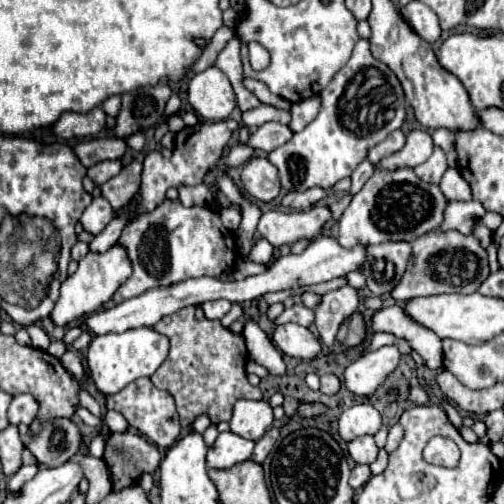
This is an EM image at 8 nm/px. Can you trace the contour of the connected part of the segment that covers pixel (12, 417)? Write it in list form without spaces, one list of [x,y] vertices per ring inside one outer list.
[[[19,394],[9,404],[9,410],[7,410],[9,424],[31,424],[37,416],[37,410],[39,410],[39,404],[31,394]]]

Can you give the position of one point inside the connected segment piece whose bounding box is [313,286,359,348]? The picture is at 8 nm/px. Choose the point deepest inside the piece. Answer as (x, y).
(334, 306)

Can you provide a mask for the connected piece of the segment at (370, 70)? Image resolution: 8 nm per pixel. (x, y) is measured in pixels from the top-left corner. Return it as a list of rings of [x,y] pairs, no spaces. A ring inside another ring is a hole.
[[[363,38],[355,44],[349,62],[335,74],[335,78],[329,82],[329,86],[321,92],[321,98],[323,98],[323,104],[321,104],[319,116],[311,124],[307,124],[301,132],[295,132],[289,142],[285,142],[277,150],[269,152],[269,156],[267,156],[269,162],[277,166],[279,178],[281,178],[281,184],[285,190],[303,192],[313,186],[321,186],[325,190],[333,188],[335,182],[351,176],[351,172],[357,168],[357,164],[361,160],[365,160],[365,156],[367,156],[369,148],[373,148],[373,144],[379,144],[391,132],[399,130],[405,120],[405,94],[403,94],[399,78],[391,72],[391,68],[387,64],[373,58],[373,54],[369,50],[369,40],[363,40]]]

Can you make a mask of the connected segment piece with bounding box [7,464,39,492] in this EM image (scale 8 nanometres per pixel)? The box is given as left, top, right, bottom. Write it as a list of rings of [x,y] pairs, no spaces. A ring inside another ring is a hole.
[[[31,464],[31,466],[21,466],[17,472],[15,472],[15,476],[9,480],[9,486],[7,486],[7,490],[11,490],[11,492],[17,492],[27,480],[31,480],[35,474],[37,474],[37,466],[35,464]]]

